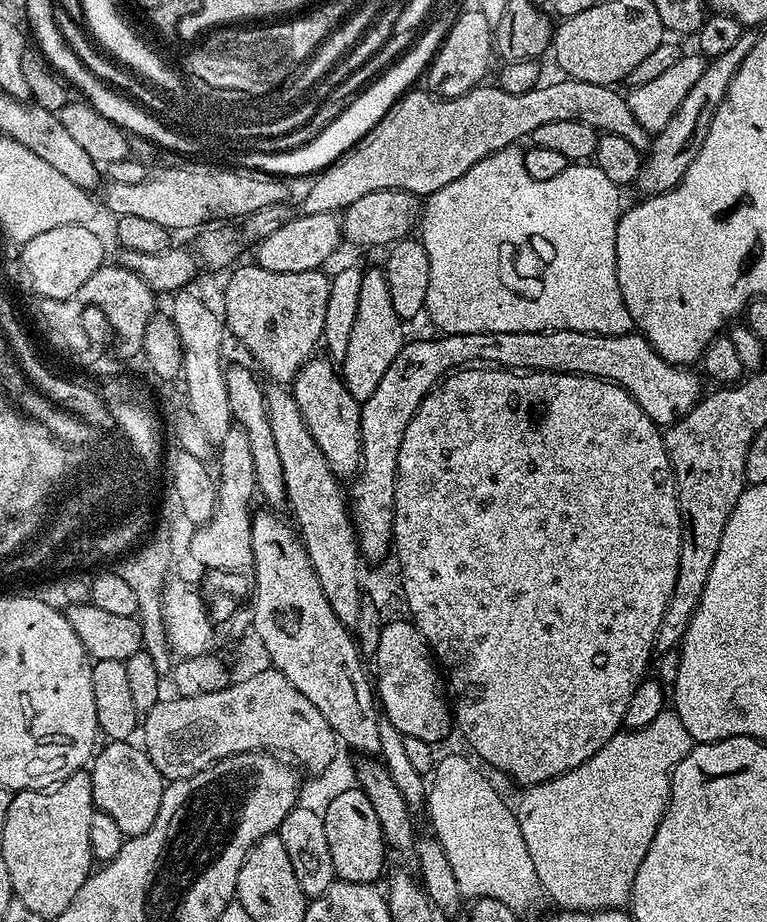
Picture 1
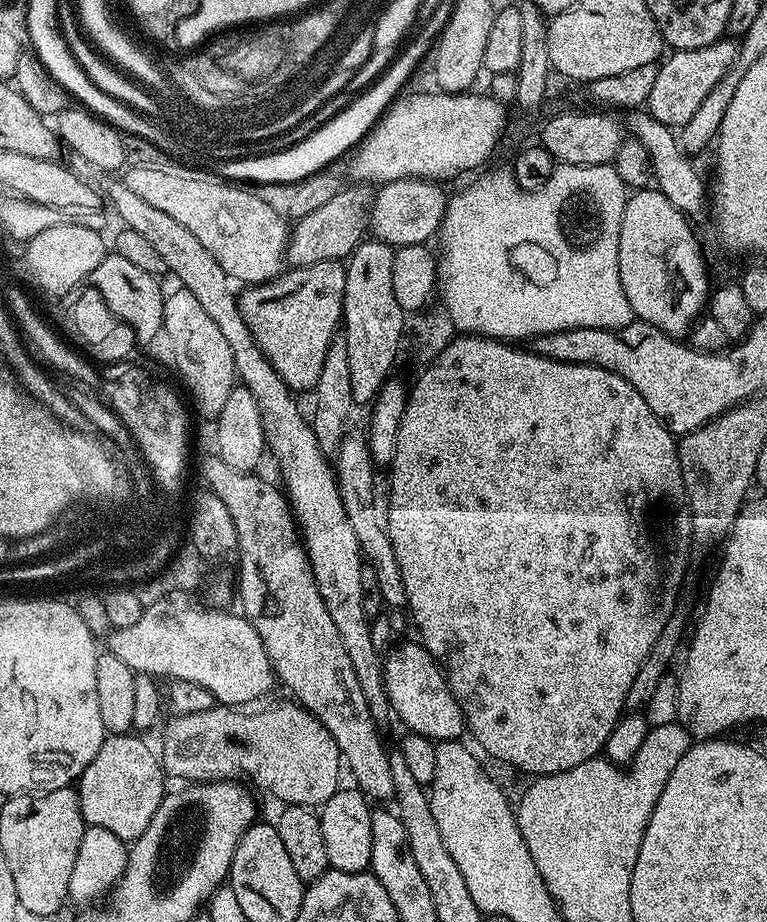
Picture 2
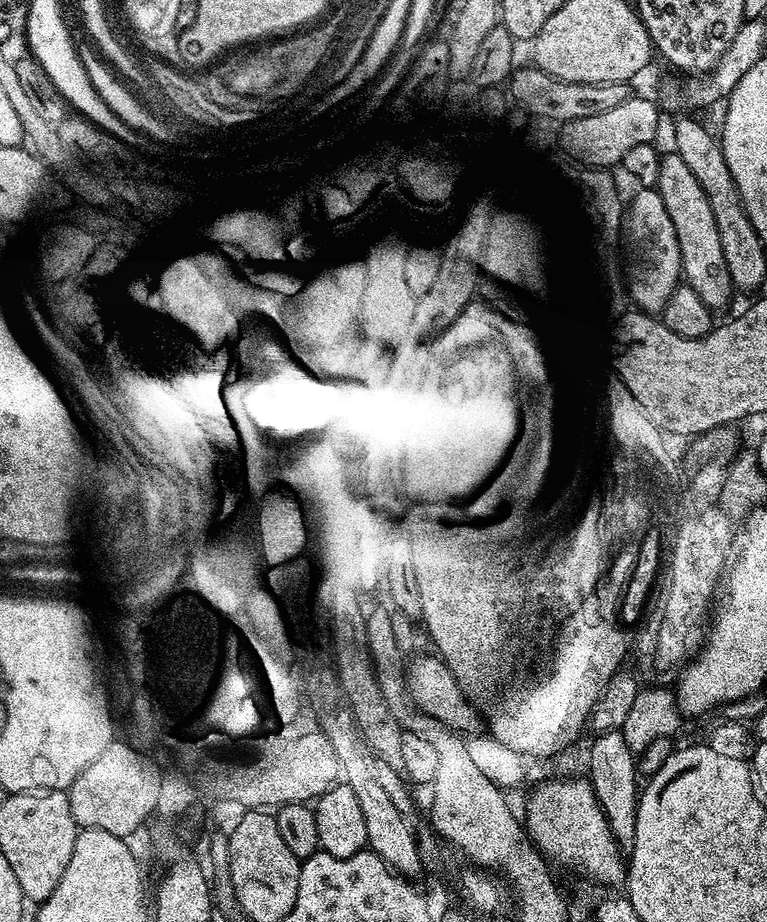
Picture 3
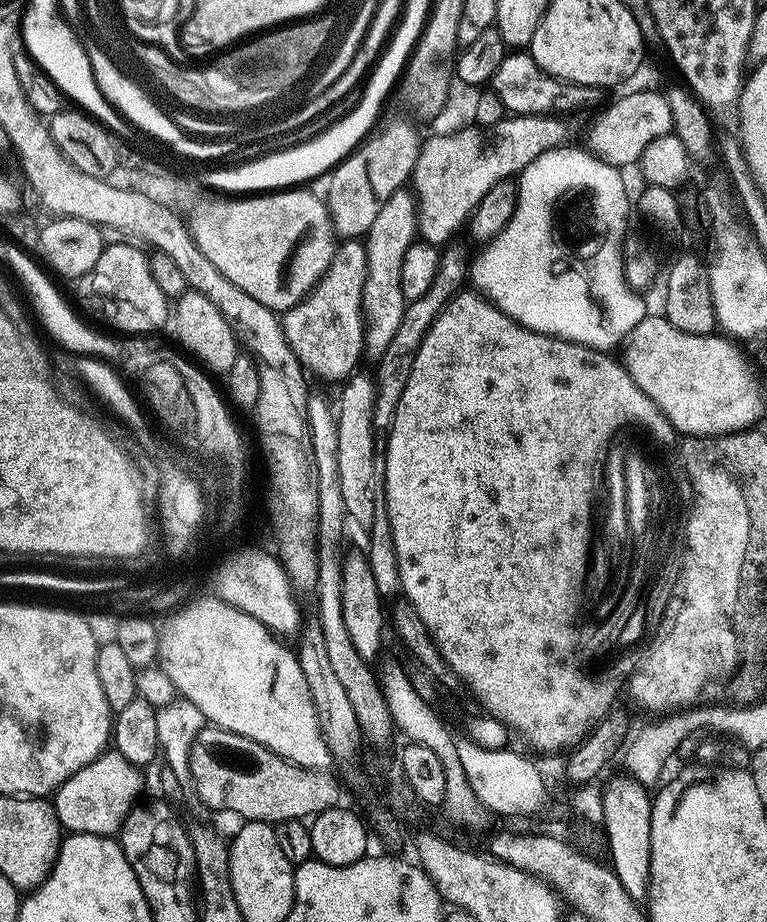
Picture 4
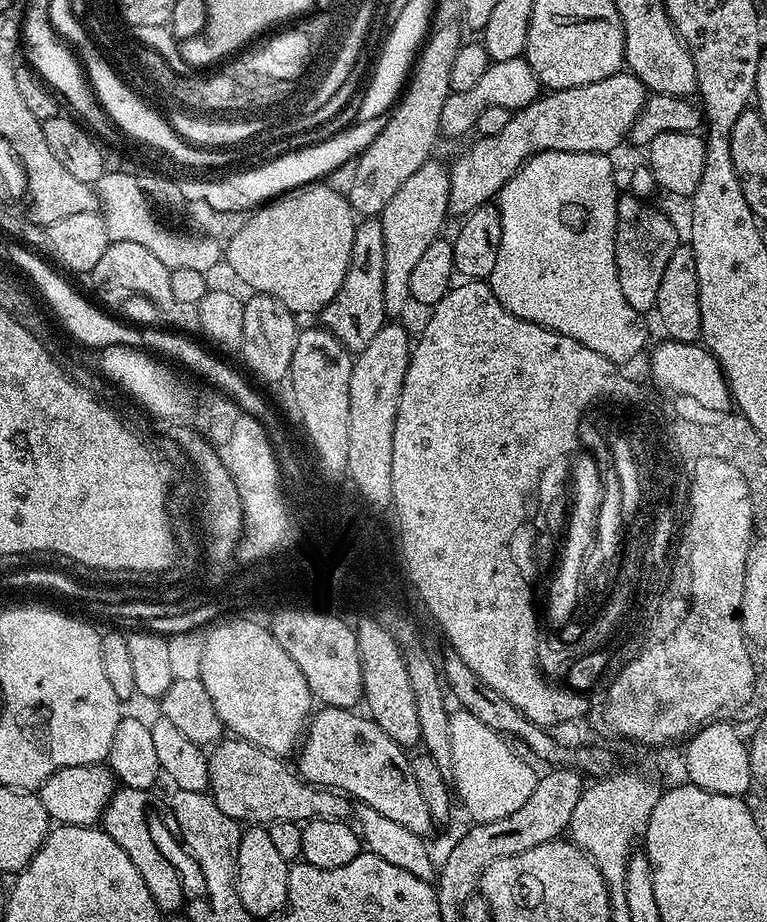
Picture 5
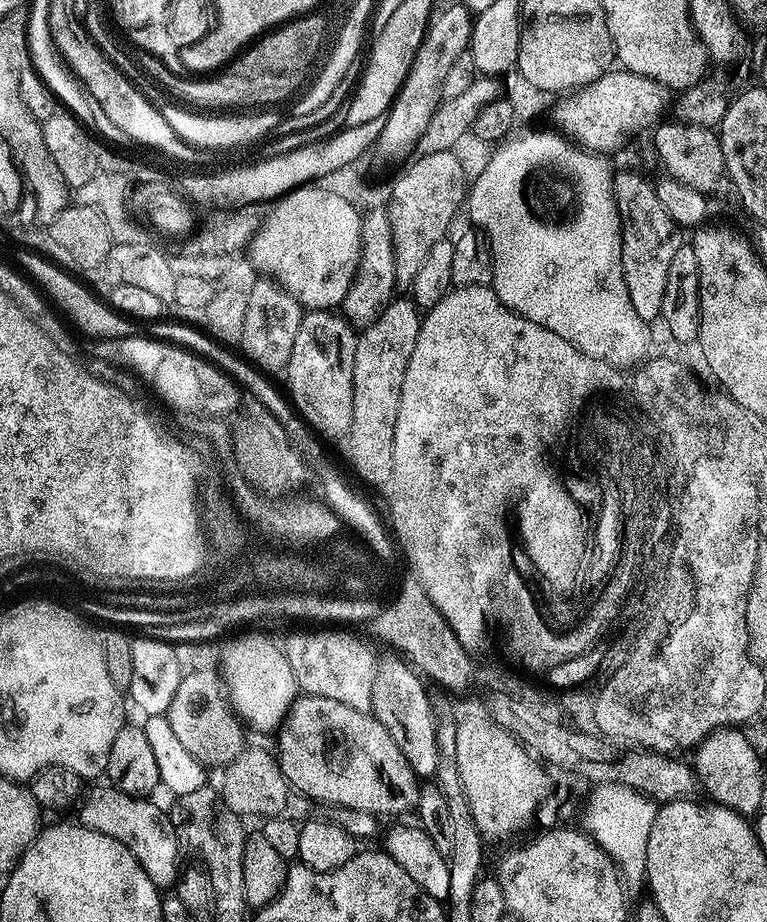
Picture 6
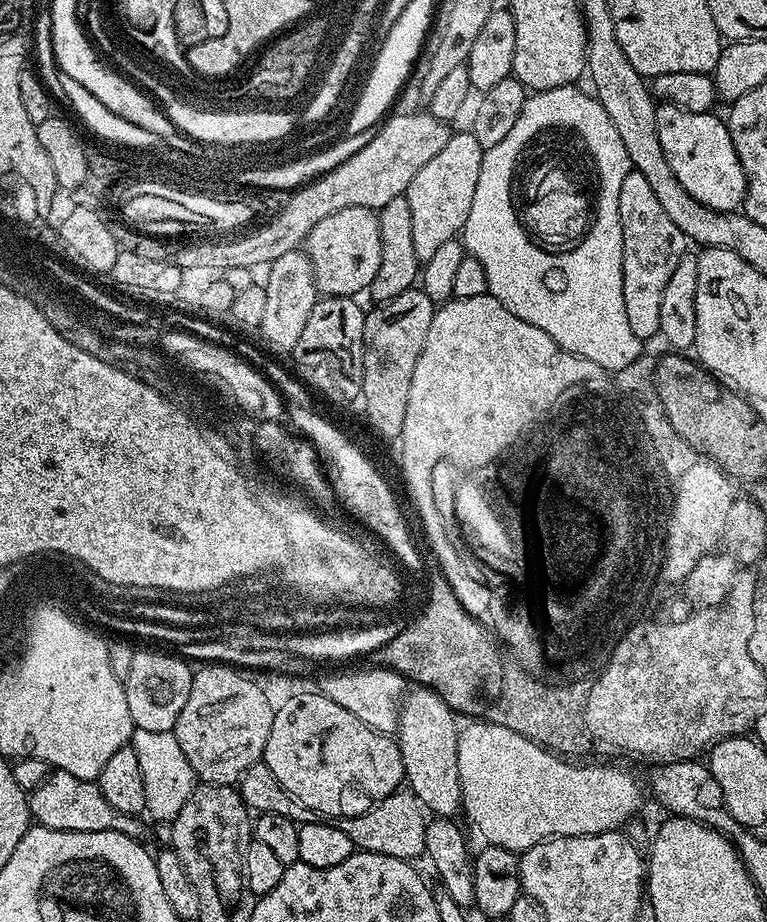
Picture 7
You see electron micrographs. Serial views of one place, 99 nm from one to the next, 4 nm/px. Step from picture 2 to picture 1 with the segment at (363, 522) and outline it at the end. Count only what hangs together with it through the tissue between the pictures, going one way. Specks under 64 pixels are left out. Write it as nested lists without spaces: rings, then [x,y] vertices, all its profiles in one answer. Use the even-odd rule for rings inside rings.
[[[313,355],[291,381],[290,393],[297,402],[305,426],[318,444],[318,450],[322,450],[326,462],[332,467],[332,473],[341,482],[351,481],[362,464],[362,404],[352,397],[350,390],[346,390],[337,365],[323,355]]]

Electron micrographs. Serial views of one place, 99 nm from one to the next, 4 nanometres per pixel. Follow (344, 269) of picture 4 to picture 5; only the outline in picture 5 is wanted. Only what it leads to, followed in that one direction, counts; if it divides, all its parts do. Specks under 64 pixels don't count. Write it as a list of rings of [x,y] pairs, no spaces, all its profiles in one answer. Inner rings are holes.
[[[364,218],[357,223],[352,247],[352,261],[348,266],[338,294],[324,308],[323,327],[337,336],[349,352],[355,354],[370,346],[374,334],[384,327],[386,313],[382,302],[382,278],[384,277],[384,243],[379,219]]]

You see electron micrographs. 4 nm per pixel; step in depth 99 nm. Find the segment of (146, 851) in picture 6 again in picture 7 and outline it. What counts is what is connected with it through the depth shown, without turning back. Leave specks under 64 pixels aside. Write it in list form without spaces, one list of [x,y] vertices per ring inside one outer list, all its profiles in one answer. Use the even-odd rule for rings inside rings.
[[[49,771],[47,778],[30,793],[28,808],[32,812],[33,821],[41,828],[67,832],[110,830],[127,836],[139,837],[141,835],[139,824],[141,821],[137,817],[127,816],[114,810],[114,806],[106,802],[97,781],[74,778],[74,774],[69,772]]]

